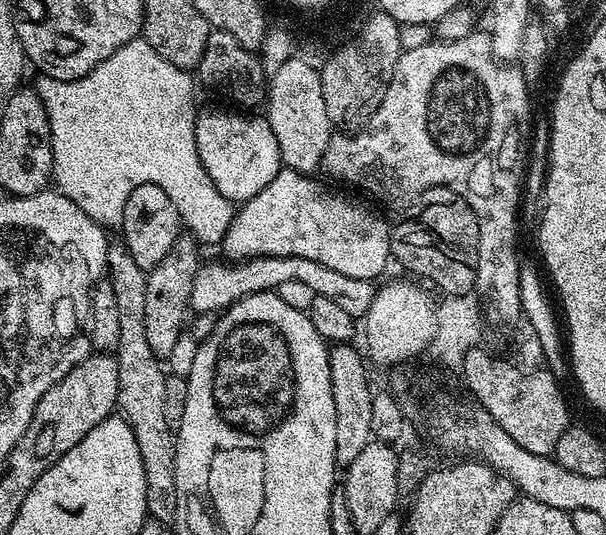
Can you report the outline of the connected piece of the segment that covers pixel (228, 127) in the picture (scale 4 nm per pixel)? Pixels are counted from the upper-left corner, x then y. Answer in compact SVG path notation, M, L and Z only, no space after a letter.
M206 108L195 115L196 150L216 190L220 190L220 194L224 194L228 201L245 202L260 194L264 186L272 182L283 163L276 134L266 118L254 116L258 114L243 114L238 110L230 111L234 112L225 112L222 108Z

